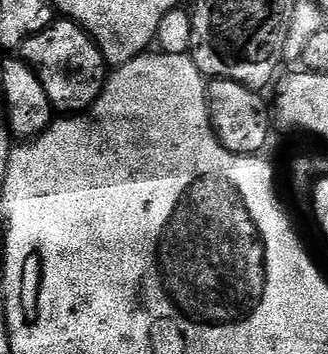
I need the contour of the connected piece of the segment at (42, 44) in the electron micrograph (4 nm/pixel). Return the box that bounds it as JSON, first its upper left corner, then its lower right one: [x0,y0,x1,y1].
[21,17,108,116]

